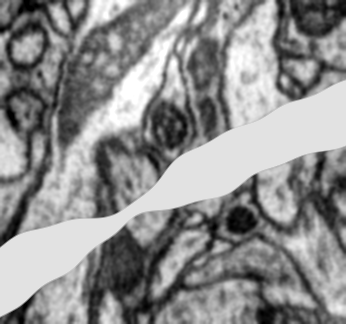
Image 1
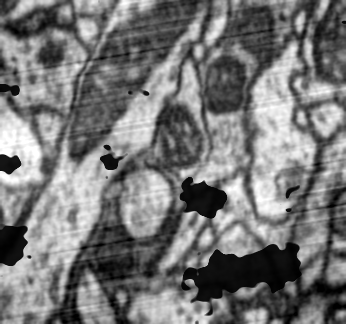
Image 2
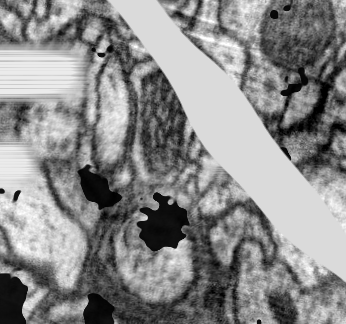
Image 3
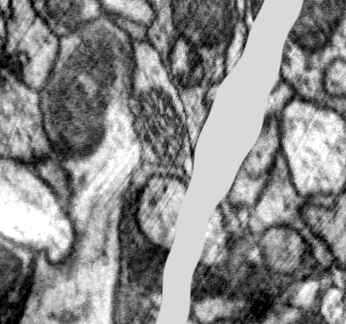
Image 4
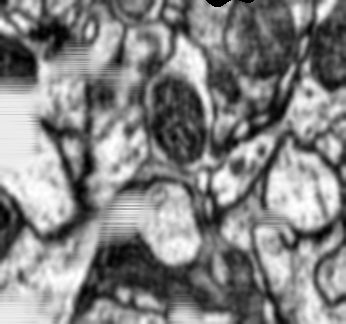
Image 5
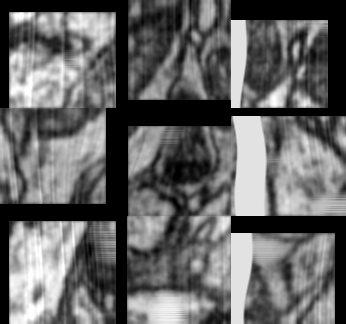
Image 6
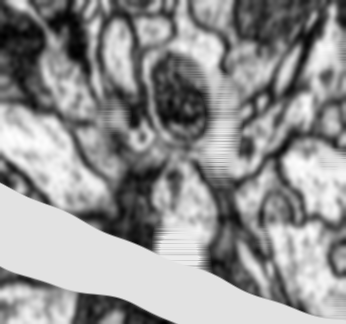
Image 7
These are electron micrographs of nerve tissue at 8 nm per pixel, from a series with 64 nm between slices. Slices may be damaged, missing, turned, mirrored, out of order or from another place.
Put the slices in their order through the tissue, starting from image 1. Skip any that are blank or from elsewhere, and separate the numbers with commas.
1, 2, 6, 4, 5, 7, 3

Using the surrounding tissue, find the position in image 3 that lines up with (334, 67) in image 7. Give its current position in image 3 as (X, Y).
(344, 111)

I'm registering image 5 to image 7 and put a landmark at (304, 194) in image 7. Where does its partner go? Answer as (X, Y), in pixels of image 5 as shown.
(295, 218)

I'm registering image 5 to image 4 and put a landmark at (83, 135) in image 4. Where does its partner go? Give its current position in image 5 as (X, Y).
(104, 113)

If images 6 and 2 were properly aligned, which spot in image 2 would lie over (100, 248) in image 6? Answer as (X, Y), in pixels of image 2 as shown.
(116, 243)

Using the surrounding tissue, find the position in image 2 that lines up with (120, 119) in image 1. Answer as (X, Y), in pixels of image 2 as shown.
(132, 132)

